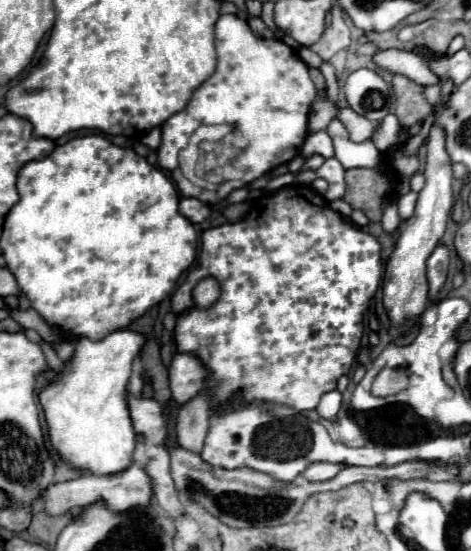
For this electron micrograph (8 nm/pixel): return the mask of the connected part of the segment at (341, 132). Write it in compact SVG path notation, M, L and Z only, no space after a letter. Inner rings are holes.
M333 119L327 129L329 137L333 139L333 149L335 149L335 159L343 165L343 169L357 169L357 167L379 167L383 169L385 163L373 145L373 141L363 141L355 143L347 137L347 129L339 119Z

